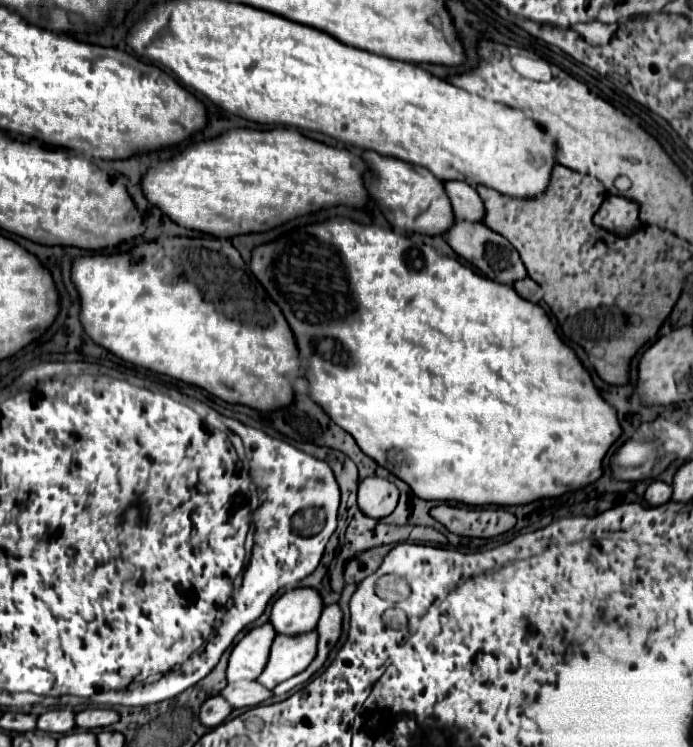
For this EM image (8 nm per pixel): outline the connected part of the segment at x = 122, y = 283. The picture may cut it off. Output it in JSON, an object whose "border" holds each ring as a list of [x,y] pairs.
{"border":[[[166,236],[166,238],[158,238],[158,242],[140,242],[140,244],[132,246],[130,252],[76,256],[72,260],[70,278],[72,278],[72,284],[78,290],[78,296],[80,296],[80,324],[84,328],[84,332],[94,340],[94,344],[110,350],[118,358],[122,358],[130,364],[148,368],[152,372],[160,372],[160,374],[172,376],[172,378],[188,382],[188,384],[196,384],[196,386],[208,390],[210,394],[222,398],[224,402],[246,404],[246,406],[256,408],[256,410],[276,410],[276,408],[288,406],[292,402],[292,394],[294,394],[292,382],[298,376],[298,350],[296,350],[296,344],[294,344],[292,330],[290,330],[288,322],[284,320],[284,316],[282,316],[282,312],[276,304],[274,304],[274,310],[272,310],[272,302],[268,300],[264,288],[254,278],[248,264],[244,262],[244,266],[242,266],[242,256],[230,244],[230,240],[226,240],[226,238]]]}

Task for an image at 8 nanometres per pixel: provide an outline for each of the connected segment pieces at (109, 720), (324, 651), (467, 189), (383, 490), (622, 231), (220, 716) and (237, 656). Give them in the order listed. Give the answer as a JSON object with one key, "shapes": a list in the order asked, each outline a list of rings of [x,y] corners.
{"shapes":[[[[86,708],[76,714],[74,722],[76,722],[76,728],[84,728],[84,730],[106,728],[106,726],[118,722],[118,714],[114,710],[106,710],[106,708]]],[[[338,604],[324,606],[322,616],[320,616],[318,626],[316,626],[316,632],[318,632],[318,652],[316,652],[316,658],[310,662],[310,666],[308,666],[304,672],[300,672],[300,674],[292,676],[290,680],[278,684],[278,686],[272,690],[272,694],[274,694],[274,696],[282,696],[282,694],[286,694],[288,690],[292,690],[294,686],[304,684],[304,682],[326,662],[328,652],[332,650],[332,646],[334,646],[334,644],[338,642],[338,638],[340,638],[340,630],[342,630],[342,612],[340,612]]],[[[444,180],[444,190],[452,202],[456,218],[478,222],[482,220],[482,200],[478,192],[462,180]]],[[[378,476],[364,478],[358,486],[358,506],[370,518],[384,518],[388,516],[398,504],[400,490]]],[[[608,196],[594,216],[594,224],[618,236],[632,234],[638,226],[638,204],[624,196]]],[[[212,696],[202,704],[202,708],[198,712],[198,720],[206,728],[216,728],[218,724],[224,722],[224,718],[230,712],[232,712],[232,708],[226,704],[226,700],[222,696]]],[[[262,624],[246,632],[244,638],[232,648],[226,668],[226,680],[256,680],[268,662],[268,652],[274,636],[276,632],[270,624]]]]}

